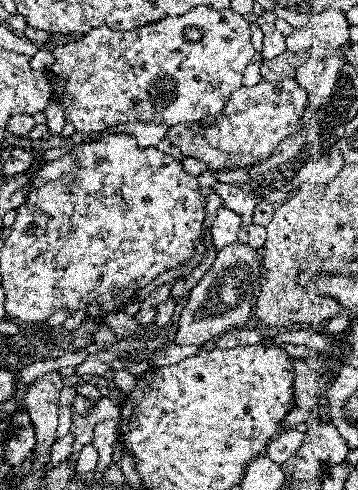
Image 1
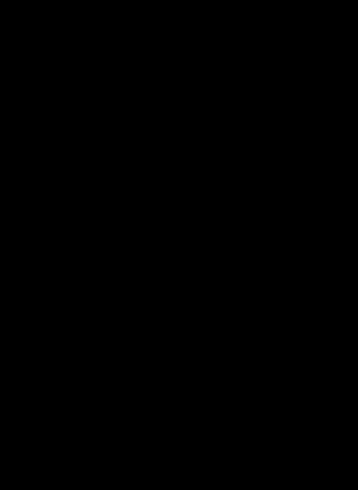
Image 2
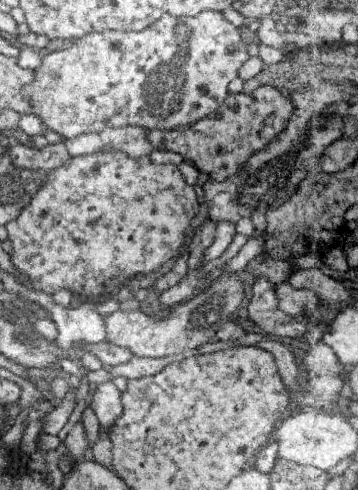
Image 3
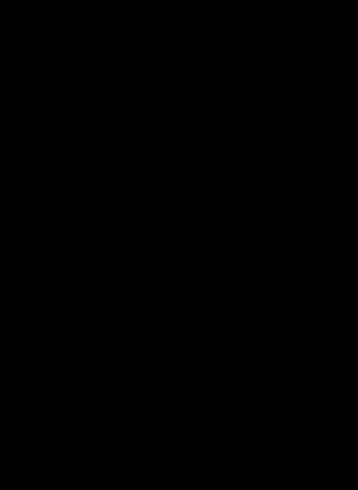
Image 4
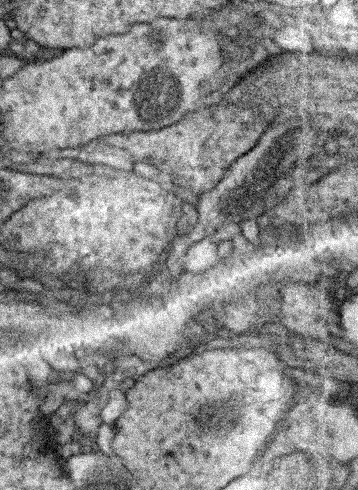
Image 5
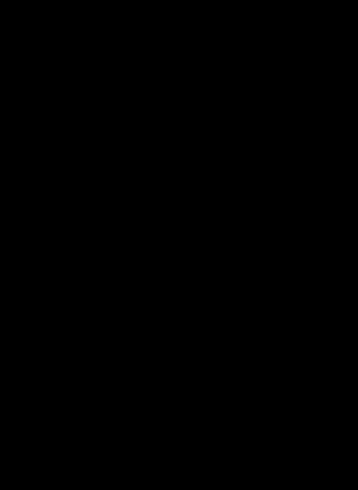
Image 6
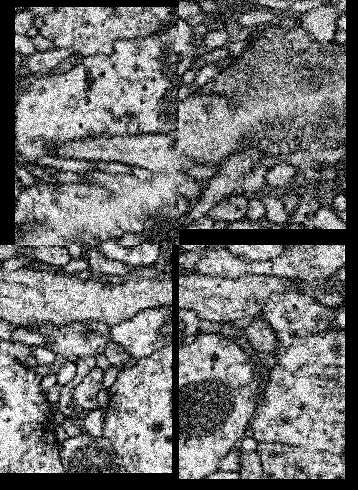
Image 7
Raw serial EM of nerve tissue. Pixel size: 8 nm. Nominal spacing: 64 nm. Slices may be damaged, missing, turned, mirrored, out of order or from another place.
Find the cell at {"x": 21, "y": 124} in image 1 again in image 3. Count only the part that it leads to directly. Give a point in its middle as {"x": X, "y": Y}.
{"x": 8, "y": 120}

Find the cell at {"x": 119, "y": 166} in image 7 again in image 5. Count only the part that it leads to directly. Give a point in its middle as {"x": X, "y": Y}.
{"x": 63, "y": 153}

